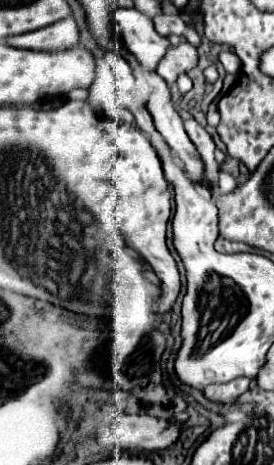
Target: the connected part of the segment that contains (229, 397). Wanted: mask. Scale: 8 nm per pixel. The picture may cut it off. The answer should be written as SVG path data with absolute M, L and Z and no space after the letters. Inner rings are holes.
M236 378L234 382L228 384L218 384L218 386L208 386L204 390L204 396L210 402L222 402L222 404L232 404L238 400L238 396L242 396L248 390L250 380L248 378Z

